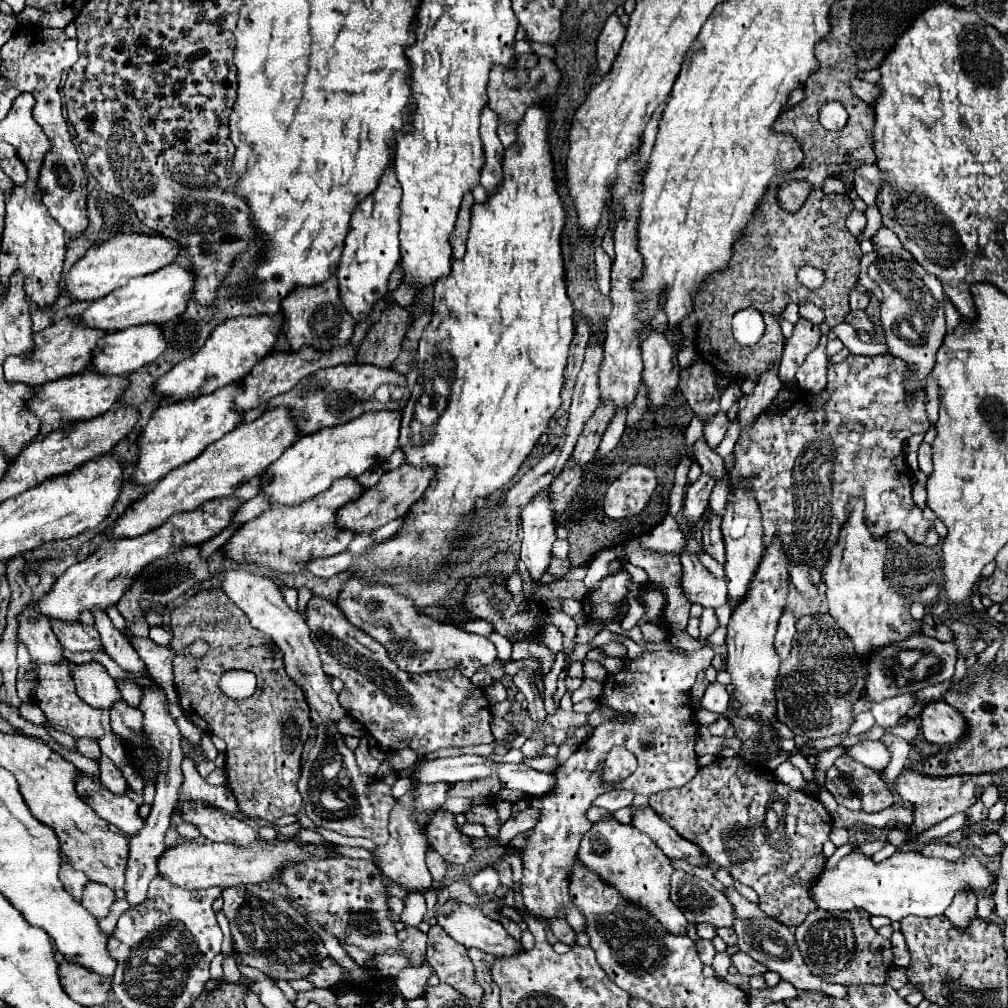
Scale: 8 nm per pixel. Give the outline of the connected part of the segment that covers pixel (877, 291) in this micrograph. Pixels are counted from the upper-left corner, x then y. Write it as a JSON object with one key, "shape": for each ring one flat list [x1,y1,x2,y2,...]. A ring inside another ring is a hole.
{"shape":[[869,254,863,255,864,259,866,258,867,261,865,263,865,266,861,266,861,260,860,260,860,274,858,278,858,283,863,285,866,288,866,291,871,291,875,297,881,301,883,299,883,293,881,292,881,289,877,286,875,282,869,278,868,275,868,267,869,267]]}

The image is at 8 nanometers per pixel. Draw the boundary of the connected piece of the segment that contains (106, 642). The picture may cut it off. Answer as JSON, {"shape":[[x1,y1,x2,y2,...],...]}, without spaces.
{"shape":[[93,612,93,618,95,618,95,630,101,636,101,644,103,644,105,652,127,672,145,674,145,678,149,678,149,672,147,672,143,660,139,658,135,648,129,644,129,640,113,626,107,612]]}

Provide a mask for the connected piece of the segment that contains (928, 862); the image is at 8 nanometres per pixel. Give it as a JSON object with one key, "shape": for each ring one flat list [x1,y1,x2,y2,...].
{"shape":[[897,850,893,856,889,856,883,862,873,862,873,858,863,856,863,854,849,854,839,860,835,868,825,868,809,886,809,896,815,900,817,908,821,910,867,910,871,916,887,916,891,920,901,920,909,914,913,916,939,916,945,912,945,908,951,904,953,896,963,890,963,888,989,888,993,882,991,874,975,856,963,856,957,862,947,862,943,858,927,858,921,856,919,852,907,852,907,850]]}

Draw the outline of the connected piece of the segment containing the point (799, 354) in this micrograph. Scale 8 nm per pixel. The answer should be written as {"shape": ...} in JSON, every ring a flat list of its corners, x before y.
{"shape":[[799,318,791,338,787,338,787,342,785,342,783,356,781,356,779,378,783,380,785,386,791,386,795,382,795,372,803,364,805,356,817,348,819,334,821,334,821,330,817,324,809,322,807,318]]}

